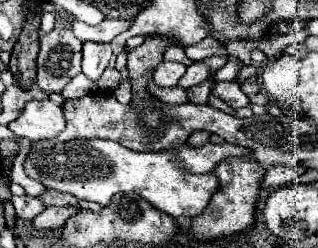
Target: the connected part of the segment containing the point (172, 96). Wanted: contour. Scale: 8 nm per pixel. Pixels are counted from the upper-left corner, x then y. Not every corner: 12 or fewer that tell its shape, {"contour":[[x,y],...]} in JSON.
{"contour":[[151,77],[149,91],[168,104],[188,102],[187,92],[179,86],[159,87]]}

